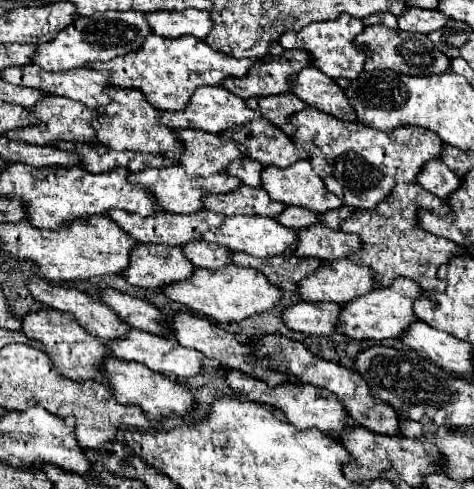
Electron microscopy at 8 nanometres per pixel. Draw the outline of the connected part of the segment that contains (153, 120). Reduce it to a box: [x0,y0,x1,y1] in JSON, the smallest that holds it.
[94,88,178,154]

